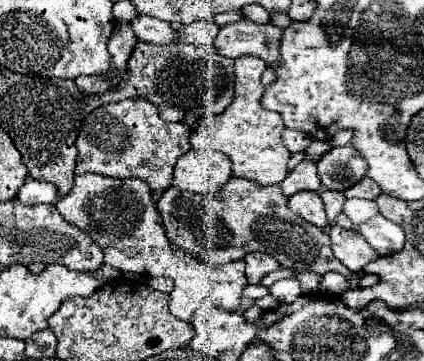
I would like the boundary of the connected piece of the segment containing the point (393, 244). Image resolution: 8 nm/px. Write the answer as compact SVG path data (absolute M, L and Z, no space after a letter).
M375 216L375 218L367 220L365 224L355 226L355 230L369 242L369 246L379 256L391 256L391 254L399 252L405 242L403 230L383 216Z

